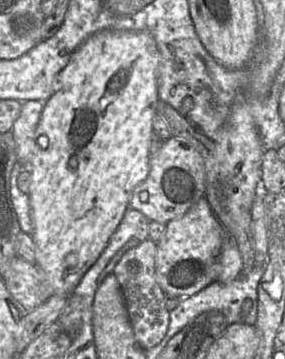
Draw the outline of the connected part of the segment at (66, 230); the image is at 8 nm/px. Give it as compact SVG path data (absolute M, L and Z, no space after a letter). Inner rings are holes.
M106 30L87 39L72 55L67 66L58 74L55 91L44 102L44 108L35 130L35 142L32 157L27 164L31 183L28 196L30 198L33 232L31 234L35 244L36 266L46 277L53 295L70 296L87 270L98 259L105 249L111 235L119 225L129 206L133 190L143 182L150 171L150 140L153 133L153 117L159 98L159 64L160 56L153 37L147 32L131 32Z

